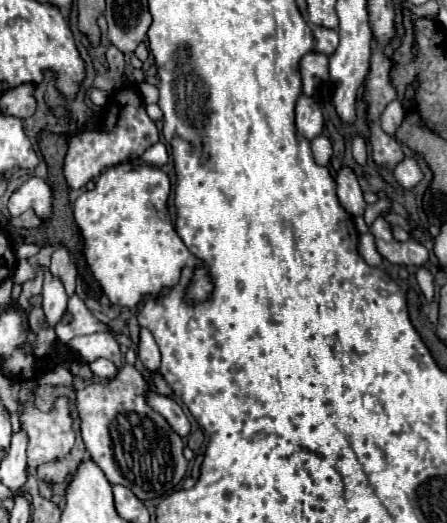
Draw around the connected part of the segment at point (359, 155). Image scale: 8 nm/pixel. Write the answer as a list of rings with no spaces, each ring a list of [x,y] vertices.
[[[356,134],[352,139],[352,154],[355,161],[360,165],[365,165],[368,158],[366,142],[360,134]]]

